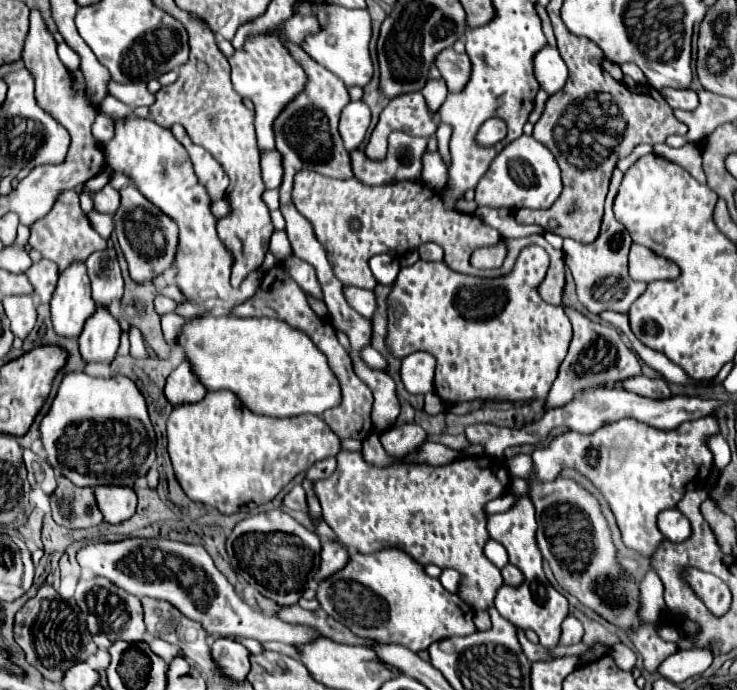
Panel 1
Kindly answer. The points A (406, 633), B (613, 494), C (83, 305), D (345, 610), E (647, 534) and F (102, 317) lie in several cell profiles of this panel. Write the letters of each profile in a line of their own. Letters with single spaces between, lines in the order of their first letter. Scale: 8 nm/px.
A D
B E
C
F

